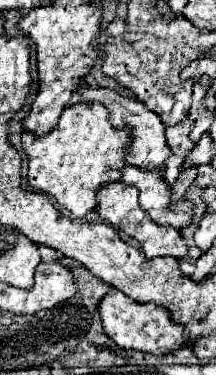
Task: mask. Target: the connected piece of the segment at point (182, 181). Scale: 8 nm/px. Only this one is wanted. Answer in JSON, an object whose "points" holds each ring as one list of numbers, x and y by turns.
{"points":[[197,167,181,169,181,173,179,173,175,185,171,187,171,191,173,191,173,201,179,201,181,197,185,197,185,193,187,193,189,185,195,181,195,177,197,177]]}

